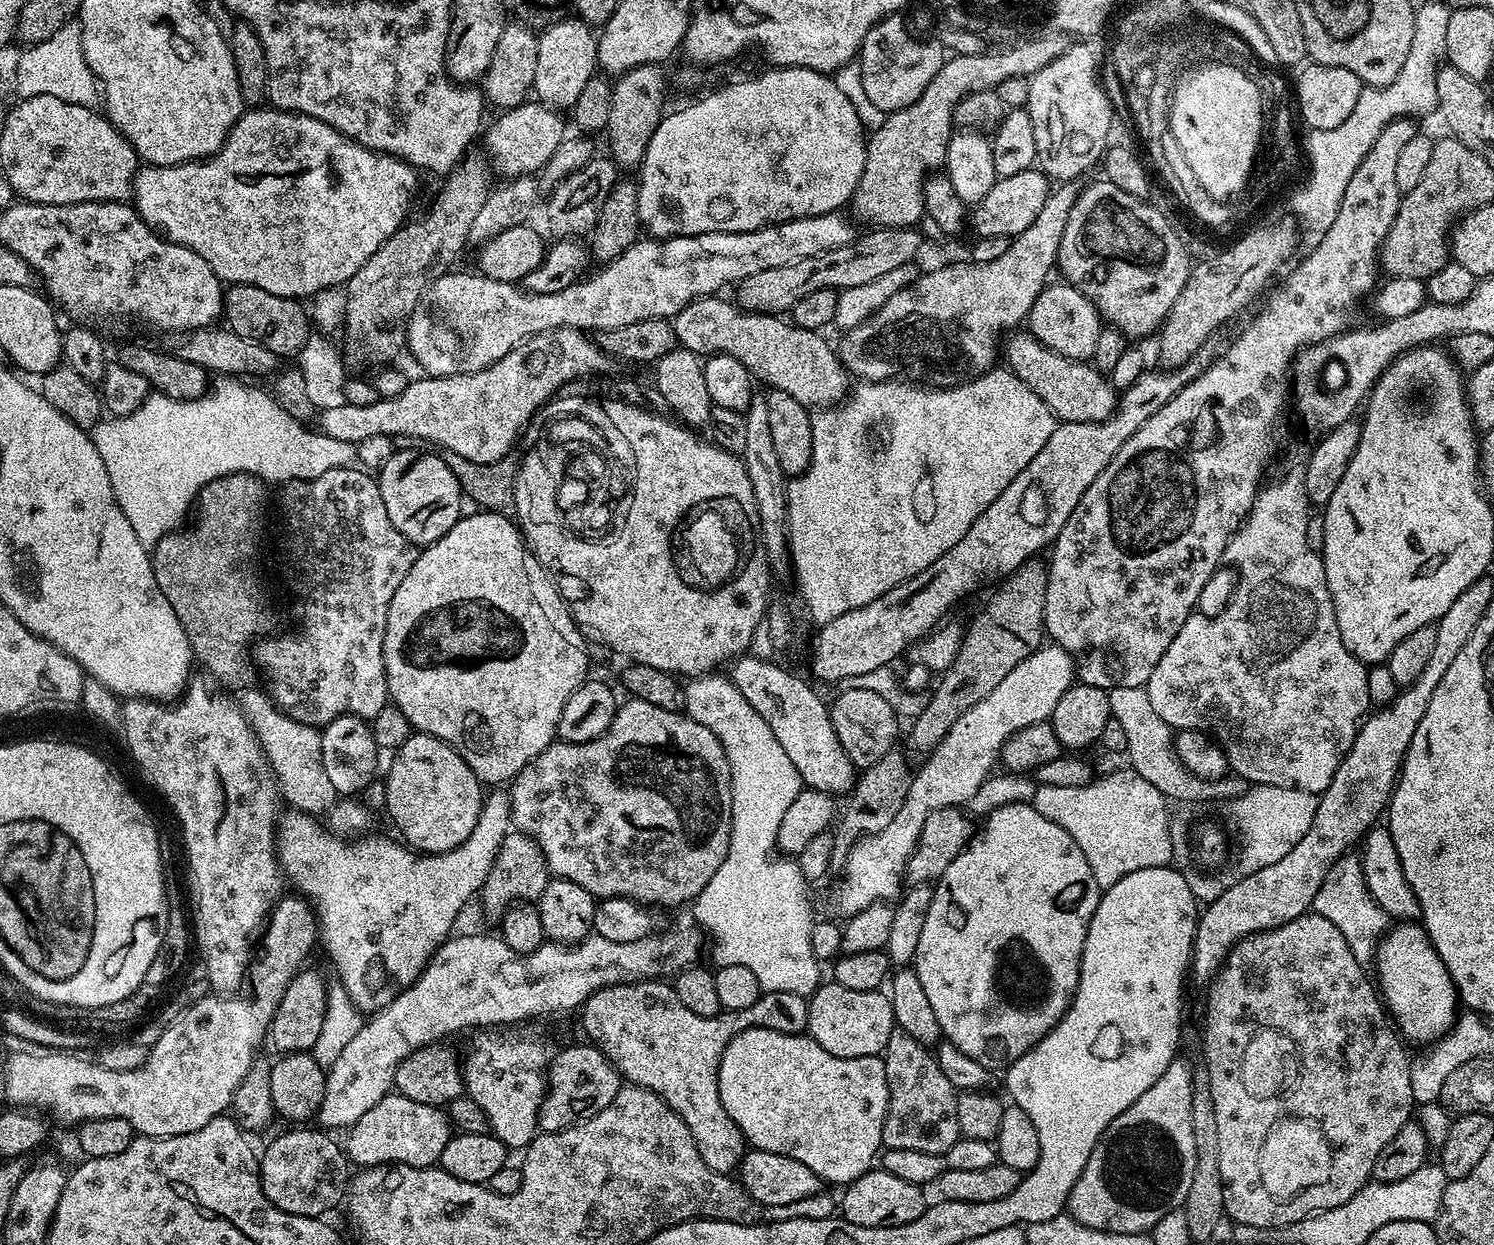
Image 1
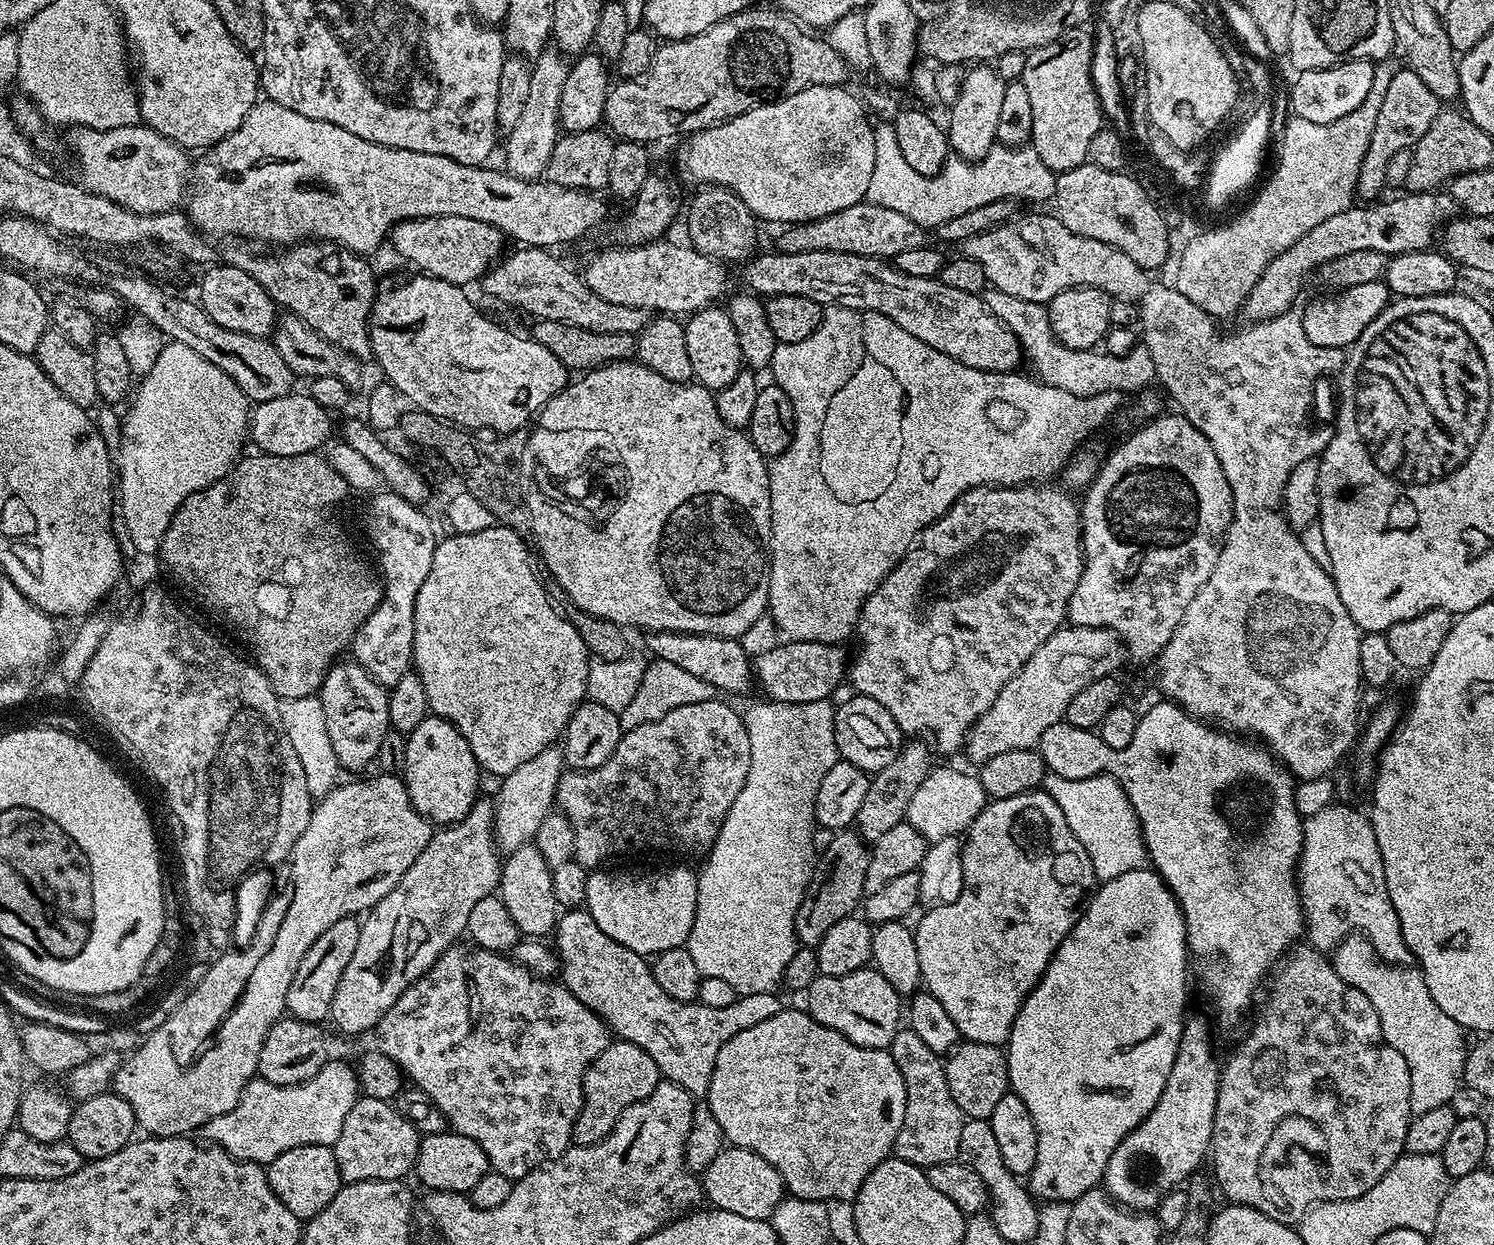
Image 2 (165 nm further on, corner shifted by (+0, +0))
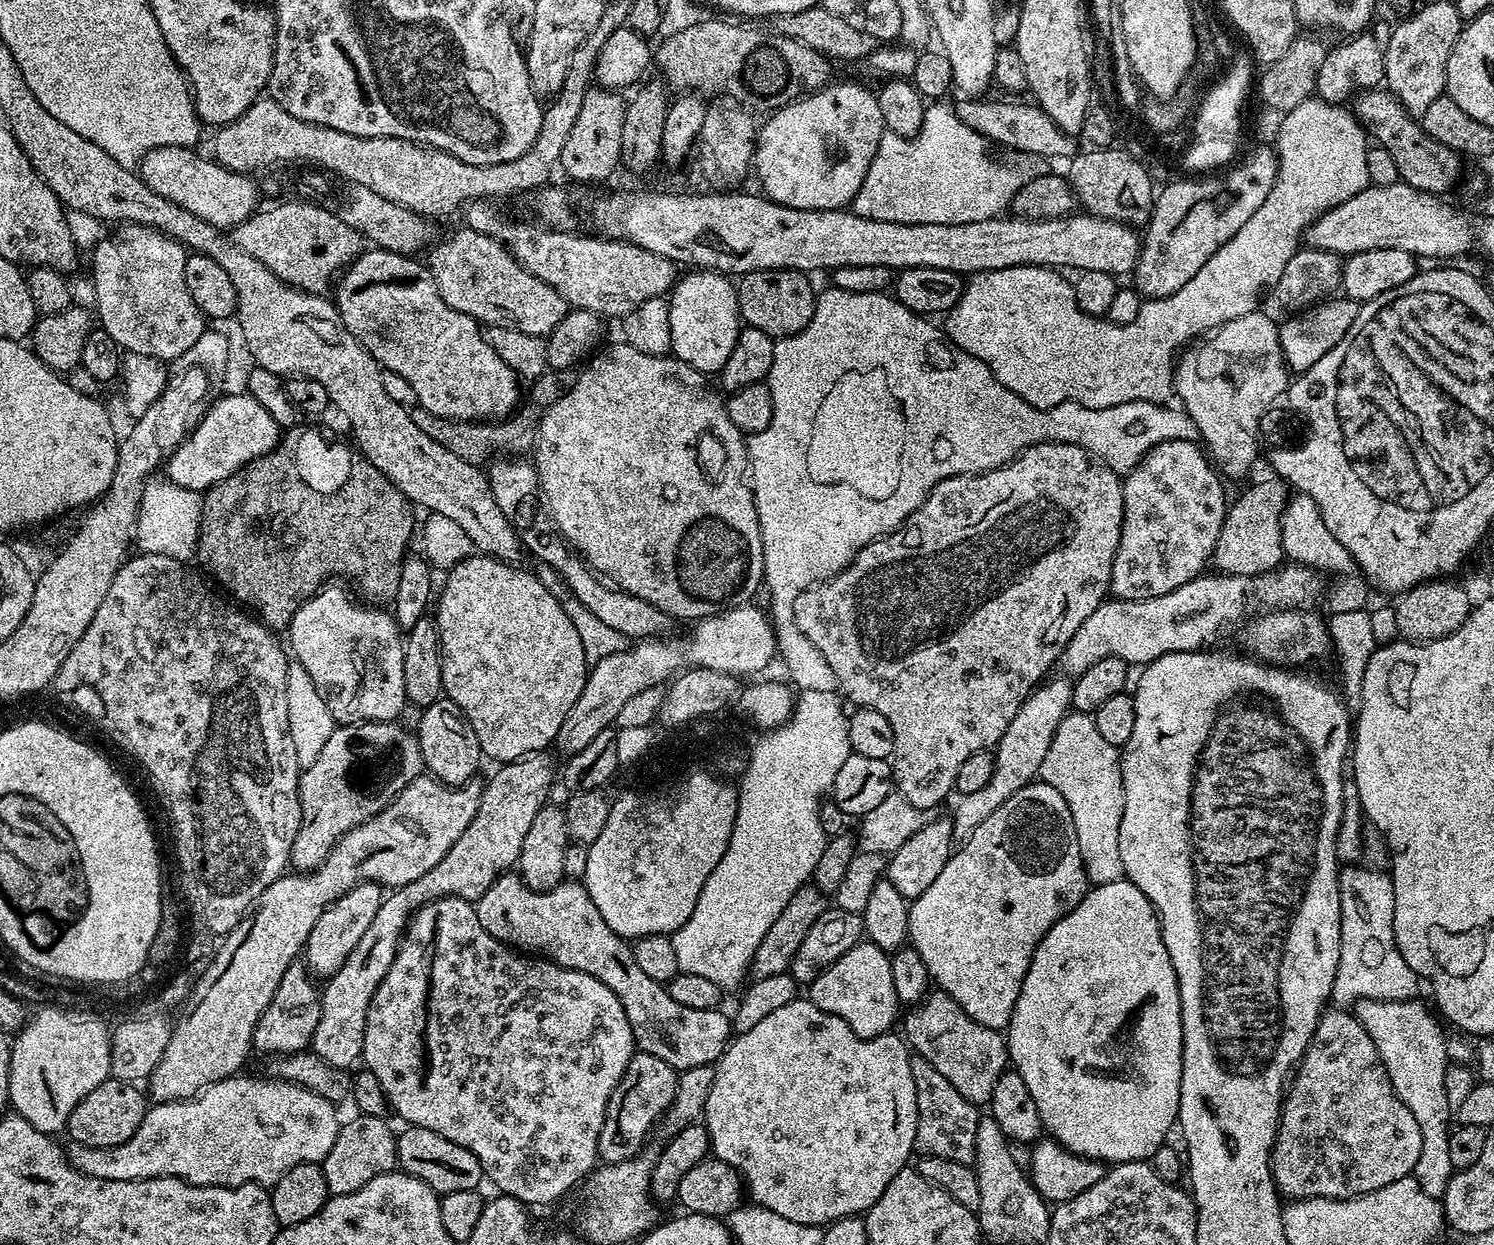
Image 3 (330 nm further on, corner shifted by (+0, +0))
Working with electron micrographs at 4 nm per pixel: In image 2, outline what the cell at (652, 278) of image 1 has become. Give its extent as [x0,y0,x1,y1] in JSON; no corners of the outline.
[778,202,925,258]

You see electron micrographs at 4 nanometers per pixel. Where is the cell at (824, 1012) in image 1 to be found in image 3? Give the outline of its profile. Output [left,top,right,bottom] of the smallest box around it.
[806,942,898,1040]

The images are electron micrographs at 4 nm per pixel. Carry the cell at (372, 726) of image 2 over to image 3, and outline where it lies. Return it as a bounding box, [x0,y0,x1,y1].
[286,586,406,725]

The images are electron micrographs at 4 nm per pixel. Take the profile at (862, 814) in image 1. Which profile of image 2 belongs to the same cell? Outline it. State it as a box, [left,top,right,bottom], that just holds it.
[794,830,870,948]

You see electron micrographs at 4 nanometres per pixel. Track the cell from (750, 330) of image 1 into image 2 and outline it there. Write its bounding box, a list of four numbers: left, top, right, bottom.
[483,246,653,336]

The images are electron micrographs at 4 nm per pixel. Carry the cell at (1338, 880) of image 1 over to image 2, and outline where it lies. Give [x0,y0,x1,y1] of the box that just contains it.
[1330,934,1466,1116]

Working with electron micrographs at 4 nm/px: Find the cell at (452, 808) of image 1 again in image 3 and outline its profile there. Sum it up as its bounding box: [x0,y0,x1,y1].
[414,698,482,786]

